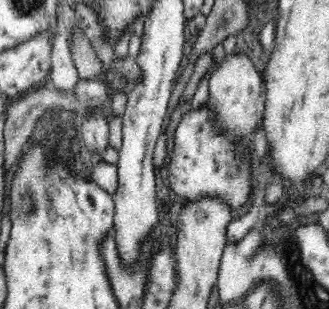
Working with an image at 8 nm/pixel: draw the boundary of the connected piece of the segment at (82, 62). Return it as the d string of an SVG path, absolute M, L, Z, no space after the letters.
M78 27L74 29L70 50L81 80L93 80L99 73L103 73L104 68L99 58L85 34Z

